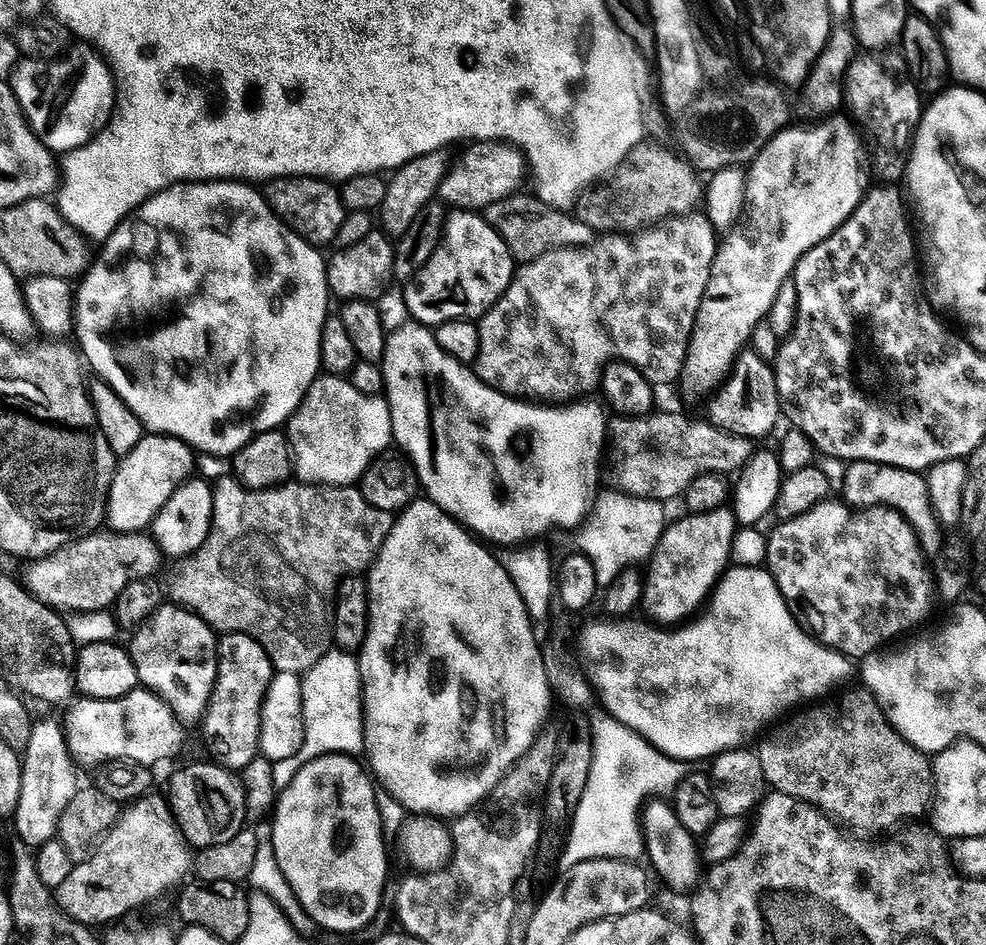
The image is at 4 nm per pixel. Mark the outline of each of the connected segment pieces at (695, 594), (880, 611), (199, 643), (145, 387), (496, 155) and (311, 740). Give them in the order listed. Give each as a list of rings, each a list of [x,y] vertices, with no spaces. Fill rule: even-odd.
[[[728,506],[706,514],[698,514],[691,521],[693,524],[680,520],[677,524],[672,522],[665,527],[664,535],[651,559],[647,561],[646,576],[649,581],[657,580],[668,596],[662,597],[660,604],[652,594],[645,595],[642,601],[643,611],[648,611],[657,620],[652,619],[657,625],[680,624],[687,616],[695,617],[716,591],[730,564],[724,556],[720,556],[720,552],[732,554],[732,544],[720,544],[720,528],[724,528],[720,520],[728,520],[728,540],[733,543],[738,525],[735,511]]]
[[[829,498],[821,504],[816,504],[810,511],[802,514],[793,520],[786,520],[777,523],[776,529],[768,536],[768,563],[766,568],[771,573],[778,590],[784,599],[799,615],[806,625],[807,631],[811,633],[817,641],[825,648],[839,652],[847,658],[863,658],[879,653],[891,640],[896,640],[899,636],[904,636],[907,632],[915,630],[919,624],[924,624],[928,620],[928,615],[932,612],[932,599],[937,599],[937,588],[933,579],[933,571],[930,567],[929,557],[925,556],[922,546],[918,542],[916,532],[906,522],[906,518],[901,512],[894,511],[893,508],[861,508],[859,510]]]
[[[179,606],[167,607],[157,607],[147,624],[141,625],[131,637],[130,660],[139,683],[172,711],[176,722],[184,728],[197,727],[216,685],[218,636],[196,613]]]
[[[189,182],[183,186],[169,188],[167,192],[160,192],[140,207],[142,216],[148,218],[148,220],[146,220],[146,228],[152,228],[152,224],[154,224],[158,230],[162,230],[162,232],[166,232],[168,228],[176,228],[176,238],[182,238],[182,230],[180,230],[180,228],[184,228],[182,222],[188,220],[188,222],[192,222],[190,228],[194,228],[194,230],[192,230],[192,232],[194,232],[194,238],[196,238],[196,228],[198,228],[200,244],[204,244],[202,248],[214,250],[214,252],[206,254],[206,256],[214,258],[214,262],[208,264],[208,270],[206,270],[204,276],[200,278],[198,286],[194,286],[188,294],[184,294],[184,296],[188,296],[188,314],[190,314],[190,322],[194,322],[194,328],[190,328],[190,332],[194,332],[194,334],[188,336],[188,326],[132,326],[132,320],[130,320],[130,326],[122,326],[122,330],[128,330],[128,328],[166,328],[166,330],[174,330],[174,336],[170,336],[170,342],[168,342],[170,348],[160,348],[160,350],[150,352],[154,346],[156,346],[156,348],[158,348],[158,346],[164,346],[164,344],[166,344],[166,338],[152,338],[152,340],[146,340],[148,346],[146,346],[144,350],[148,350],[148,352],[144,352],[144,354],[146,354],[146,356],[156,356],[156,354],[158,354],[158,356],[160,356],[160,366],[140,364],[140,362],[138,362],[138,354],[140,354],[140,352],[138,352],[138,348],[132,348],[132,350],[130,350],[130,360],[132,360],[132,366],[136,366],[136,368],[124,370],[122,366],[118,366],[118,360],[114,358],[114,352],[112,352],[106,344],[104,344],[104,346],[94,346],[94,338],[96,338],[96,332],[94,332],[96,314],[94,314],[94,312],[96,312],[98,306],[108,304],[108,288],[110,288],[112,278],[114,278],[112,274],[106,274],[106,270],[102,268],[102,264],[93,263],[91,267],[89,267],[86,275],[79,281],[79,284],[81,283],[80,290],[78,286],[78,291],[75,293],[75,315],[79,317],[79,319],[75,321],[74,328],[78,333],[78,338],[80,339],[78,344],[82,349],[82,356],[85,361],[91,362],[92,359],[94,359],[94,348],[96,348],[96,354],[98,354],[98,366],[94,369],[95,375],[100,377],[102,374],[106,374],[106,378],[110,378],[110,374],[112,374],[111,382],[114,382],[114,389],[123,397],[128,410],[132,411],[137,416],[143,424],[143,427],[147,429],[149,433],[159,434],[161,436],[173,436],[179,440],[185,440],[185,442],[197,453],[203,454],[203,452],[209,452],[212,456],[225,456],[225,458],[235,456],[236,453],[243,450],[254,437],[261,436],[263,432],[274,432],[283,429],[285,425],[287,425],[293,413],[299,408],[305,393],[308,392],[309,386],[321,375],[322,365],[320,362],[320,347],[322,346],[324,324],[328,321],[330,315],[330,309],[328,309],[330,293],[327,287],[322,283],[322,260],[320,264],[320,256],[316,253],[319,251],[317,251],[315,247],[305,246],[304,249],[301,250],[300,264],[296,264],[296,260],[294,260],[292,256],[288,256],[288,260],[286,260],[286,252],[284,252],[284,250],[282,250],[276,258],[270,256],[270,260],[276,262],[276,264],[270,262],[270,266],[272,266],[272,268],[278,266],[278,274],[276,274],[276,272],[262,272],[262,266],[266,266],[266,264],[262,262],[262,258],[258,260],[256,266],[254,266],[254,262],[252,262],[252,266],[248,266],[248,264],[246,264],[248,260],[242,258],[242,272],[238,272],[238,266],[226,266],[226,262],[222,262],[222,254],[224,254],[224,252],[230,254],[232,248],[242,248],[242,246],[246,244],[246,238],[244,238],[244,236],[246,236],[246,230],[252,228],[254,222],[258,223],[260,220],[268,220],[268,218],[266,218],[266,209],[269,207],[263,195],[261,195],[257,189],[255,192],[252,188],[255,187],[248,182]],[[288,276],[300,276],[300,290],[292,290],[292,282],[288,280]]]
[[[486,140],[466,147],[460,157],[455,157],[446,178],[440,183],[439,199],[449,209],[479,213],[507,196],[512,196],[530,176],[524,153],[503,140]]]
[[[329,651],[319,662],[303,673],[301,686],[301,702],[304,715],[304,741],[293,757],[280,763],[273,763],[271,771],[277,789],[282,790],[310,762],[323,756],[350,756],[364,752],[364,683],[360,681],[360,661],[355,655],[347,656],[344,652]]]

